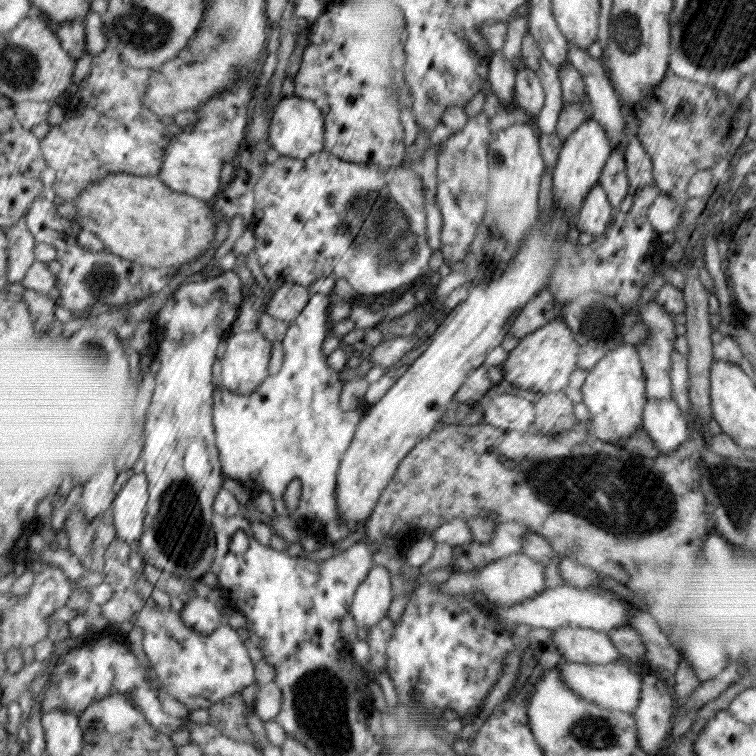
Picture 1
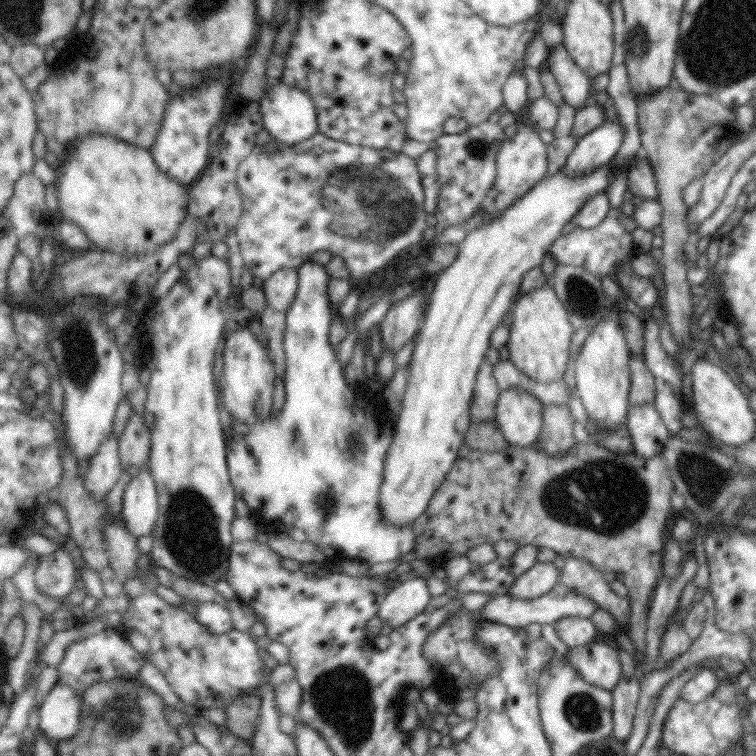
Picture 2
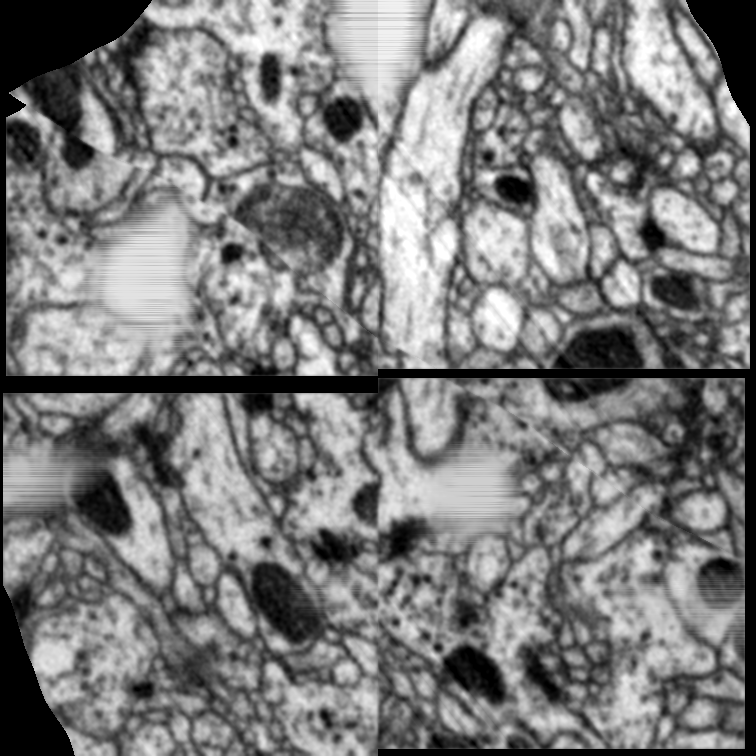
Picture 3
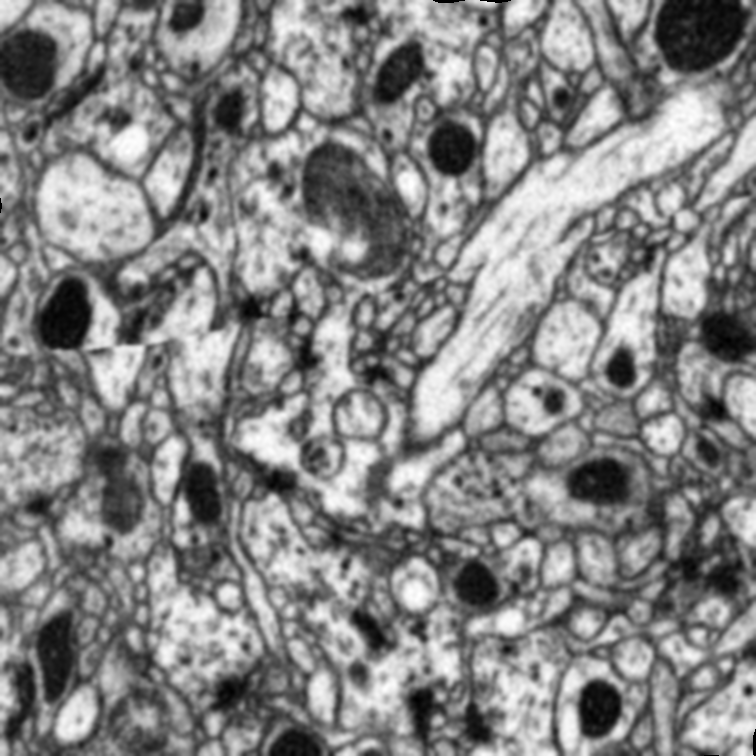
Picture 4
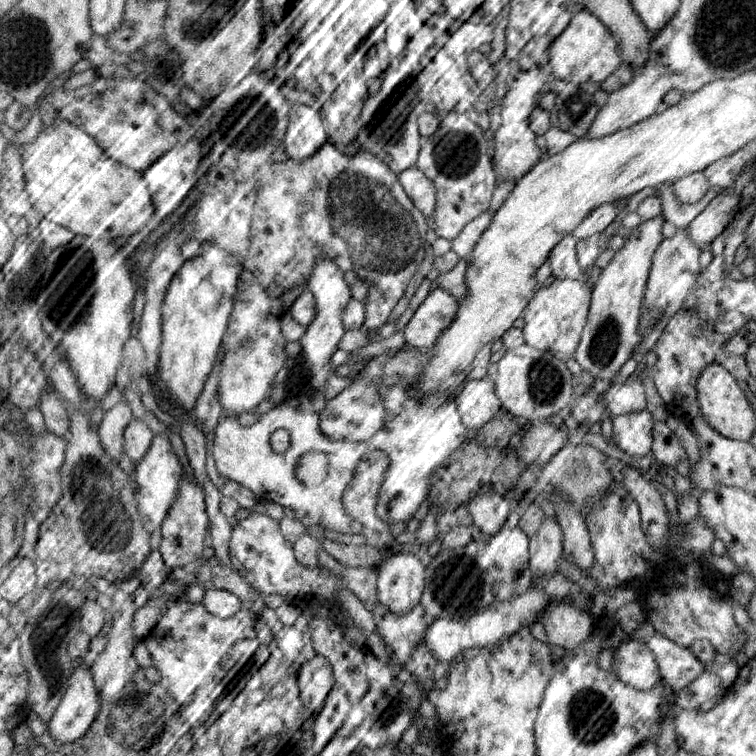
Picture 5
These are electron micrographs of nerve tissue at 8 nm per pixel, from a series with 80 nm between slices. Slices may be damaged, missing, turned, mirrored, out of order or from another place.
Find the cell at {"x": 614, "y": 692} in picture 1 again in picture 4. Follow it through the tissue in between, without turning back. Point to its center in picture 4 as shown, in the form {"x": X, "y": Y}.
{"x": 635, "y": 659}

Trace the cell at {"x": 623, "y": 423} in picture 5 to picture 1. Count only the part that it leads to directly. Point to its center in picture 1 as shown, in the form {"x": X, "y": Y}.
{"x": 666, "y": 422}

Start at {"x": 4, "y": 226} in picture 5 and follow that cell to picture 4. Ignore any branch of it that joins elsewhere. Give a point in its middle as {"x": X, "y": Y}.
{"x": 2, "y": 272}

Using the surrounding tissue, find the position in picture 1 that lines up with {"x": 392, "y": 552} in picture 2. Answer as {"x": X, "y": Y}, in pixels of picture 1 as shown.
{"x": 356, "y": 524}

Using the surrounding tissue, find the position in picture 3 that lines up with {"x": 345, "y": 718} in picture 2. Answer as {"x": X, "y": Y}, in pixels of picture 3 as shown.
{"x": 485, "y": 695}

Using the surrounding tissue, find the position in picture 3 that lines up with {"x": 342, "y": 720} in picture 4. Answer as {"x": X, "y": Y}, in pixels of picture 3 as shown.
{"x": 474, "y": 711}

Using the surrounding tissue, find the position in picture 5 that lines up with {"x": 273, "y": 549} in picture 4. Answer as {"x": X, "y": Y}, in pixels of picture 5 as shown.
{"x": 262, "y": 563}

